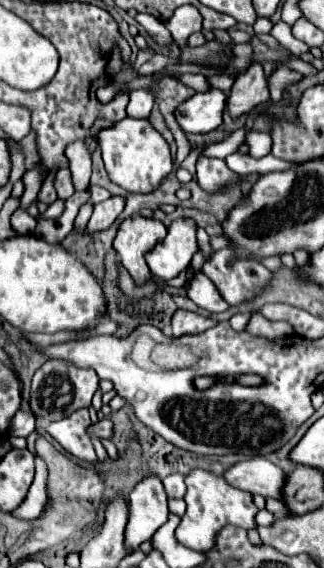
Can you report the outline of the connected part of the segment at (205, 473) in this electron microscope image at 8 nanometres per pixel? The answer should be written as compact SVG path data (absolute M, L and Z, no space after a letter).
M195 468L193 472L189 472L189 476L185 476L185 486L187 486L187 492L183 500L187 504L187 512L175 530L179 544L197 552L209 552L209 548L213 548L215 538L223 526L233 524L245 530L257 528L255 516L259 510L253 504L253 494L233 488L223 476L217 476L211 470Z

